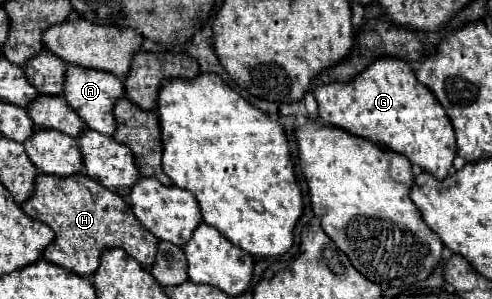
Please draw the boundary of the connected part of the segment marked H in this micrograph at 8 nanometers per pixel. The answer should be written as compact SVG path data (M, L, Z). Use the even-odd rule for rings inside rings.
M83 173L59 177L59 175L37 175L31 197L21 203L21 209L49 225L55 233L51 247L45 247L43 259L65 267L77 275L91 275L97 269L97 259L103 249L121 247L143 267L151 269L157 251L157 237L153 237L141 223L137 223L129 205L113 191L101 187L95 179Z

